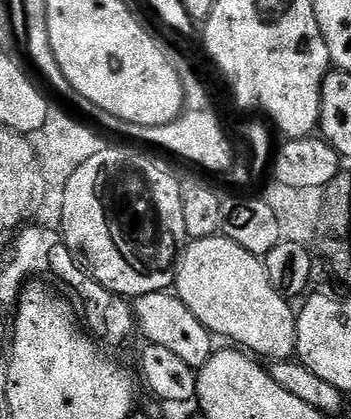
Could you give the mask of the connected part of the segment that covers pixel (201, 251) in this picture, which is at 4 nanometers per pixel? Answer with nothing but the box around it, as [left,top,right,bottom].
[176,236,298,362]

